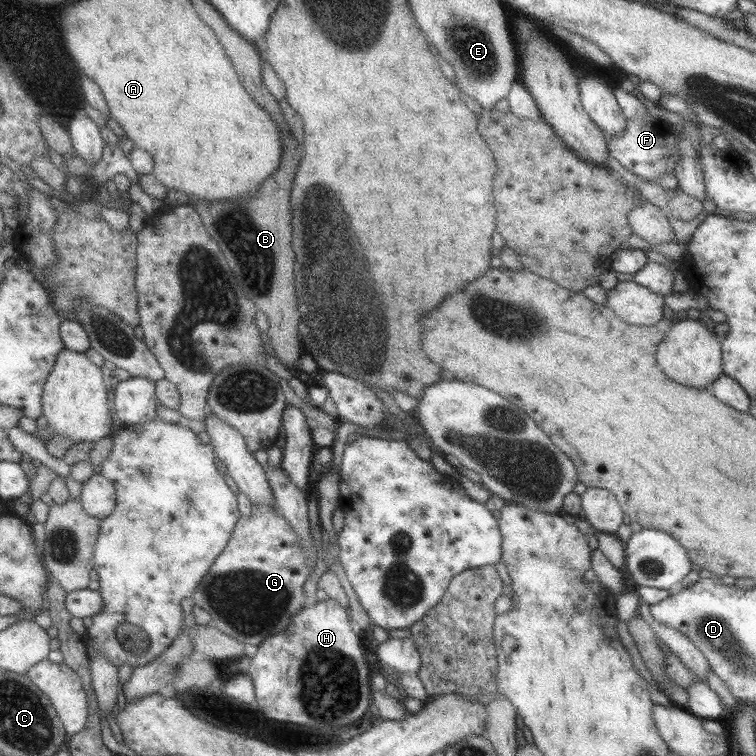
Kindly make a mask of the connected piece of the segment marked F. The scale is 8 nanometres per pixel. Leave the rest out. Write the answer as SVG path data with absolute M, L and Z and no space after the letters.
M619 87L613 89L617 104L625 117L625 128L619 136L605 134L608 154L619 165L629 172L652 183L658 183L662 174L673 172L676 156L678 156L677 137L679 128L675 124L656 119L649 114L644 105L643 98L637 98L627 90Z

